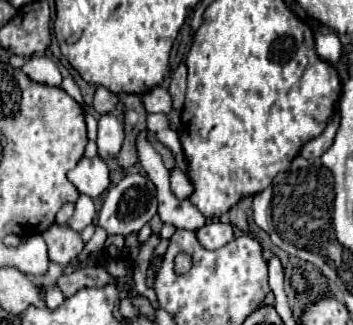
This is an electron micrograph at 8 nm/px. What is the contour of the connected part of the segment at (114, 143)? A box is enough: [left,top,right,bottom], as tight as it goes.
[98,114,124,160]

